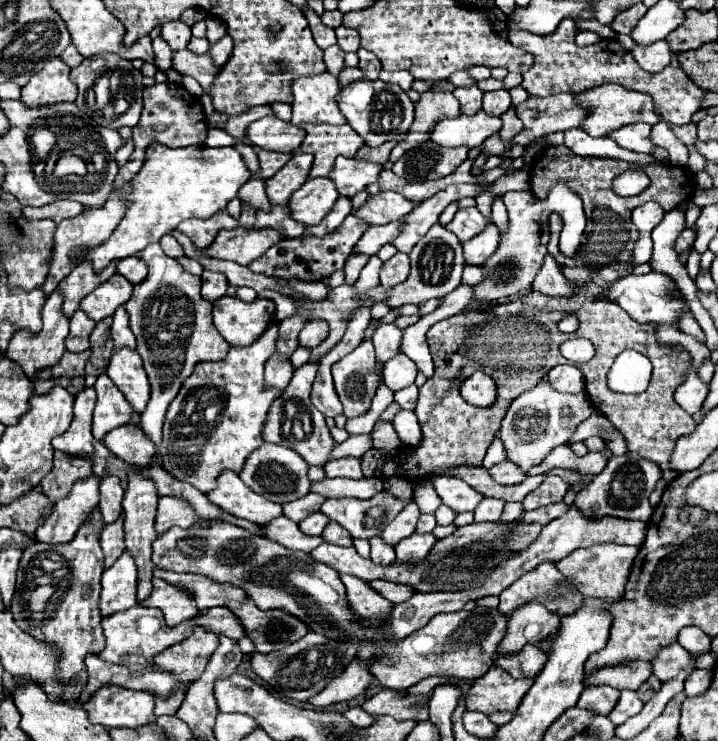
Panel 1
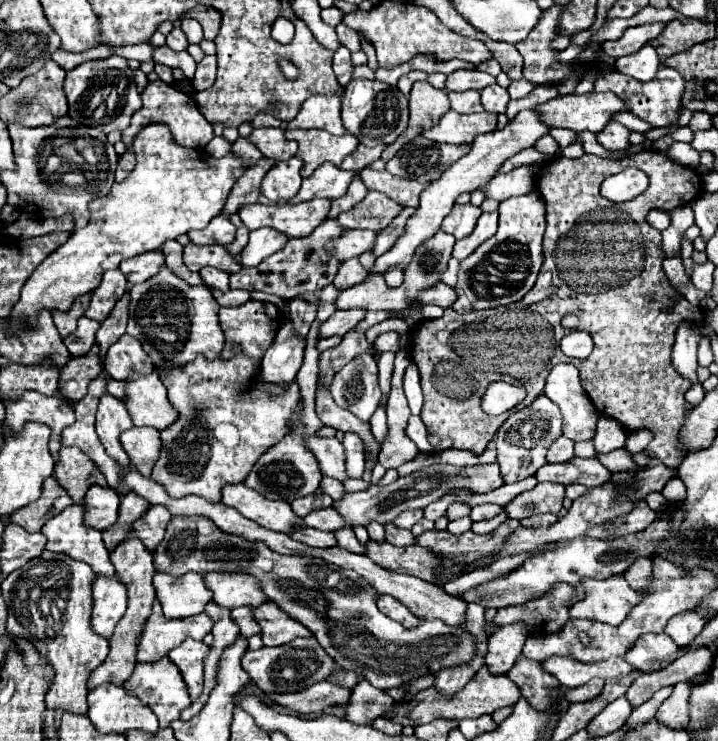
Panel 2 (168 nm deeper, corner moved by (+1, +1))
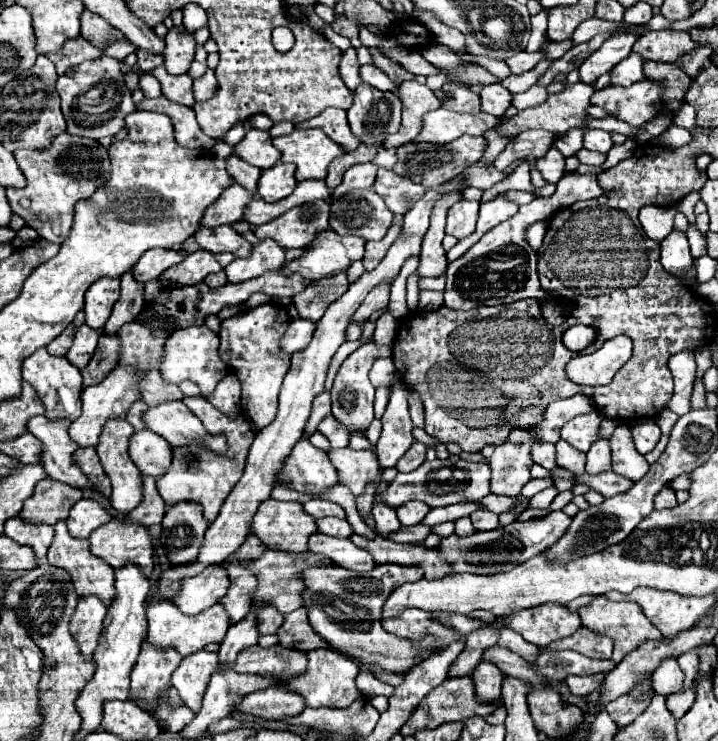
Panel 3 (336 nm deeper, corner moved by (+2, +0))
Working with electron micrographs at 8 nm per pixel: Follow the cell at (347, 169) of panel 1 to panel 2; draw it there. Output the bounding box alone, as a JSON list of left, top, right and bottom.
[290,164,358,204]

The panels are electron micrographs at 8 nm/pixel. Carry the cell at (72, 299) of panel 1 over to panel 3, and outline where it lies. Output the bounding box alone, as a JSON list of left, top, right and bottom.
[47,327,73,355]

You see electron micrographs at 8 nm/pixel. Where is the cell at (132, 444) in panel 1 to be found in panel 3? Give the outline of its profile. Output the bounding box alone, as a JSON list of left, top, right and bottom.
[129,429,173,477]

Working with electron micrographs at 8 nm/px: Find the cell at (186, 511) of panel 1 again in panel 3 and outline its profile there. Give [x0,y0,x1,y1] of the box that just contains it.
[91,519,153,577]

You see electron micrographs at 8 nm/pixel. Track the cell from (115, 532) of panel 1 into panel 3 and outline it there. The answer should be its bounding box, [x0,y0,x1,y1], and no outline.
[123,477,167,527]

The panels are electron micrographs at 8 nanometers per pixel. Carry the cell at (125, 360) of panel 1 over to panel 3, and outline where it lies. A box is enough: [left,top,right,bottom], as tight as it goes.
[143,401,225,453]

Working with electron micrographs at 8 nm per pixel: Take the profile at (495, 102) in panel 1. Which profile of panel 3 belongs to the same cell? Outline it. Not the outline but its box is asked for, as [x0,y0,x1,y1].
[481,83,511,117]

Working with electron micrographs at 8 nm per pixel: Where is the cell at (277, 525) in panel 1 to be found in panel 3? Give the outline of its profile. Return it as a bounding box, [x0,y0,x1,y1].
[309,533,375,573]

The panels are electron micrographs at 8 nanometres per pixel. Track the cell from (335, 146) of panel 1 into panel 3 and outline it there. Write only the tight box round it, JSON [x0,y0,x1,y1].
[273,129,345,181]

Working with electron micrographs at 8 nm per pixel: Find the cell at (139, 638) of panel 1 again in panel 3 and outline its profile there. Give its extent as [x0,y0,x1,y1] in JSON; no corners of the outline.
[147,599,229,657]

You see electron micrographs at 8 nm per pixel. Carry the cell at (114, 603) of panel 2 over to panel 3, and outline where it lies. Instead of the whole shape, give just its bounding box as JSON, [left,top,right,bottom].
[71,595,107,659]

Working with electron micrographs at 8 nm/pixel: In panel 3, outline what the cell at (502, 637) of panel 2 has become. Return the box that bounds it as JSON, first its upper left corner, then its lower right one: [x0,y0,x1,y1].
[473,661,505,701]

